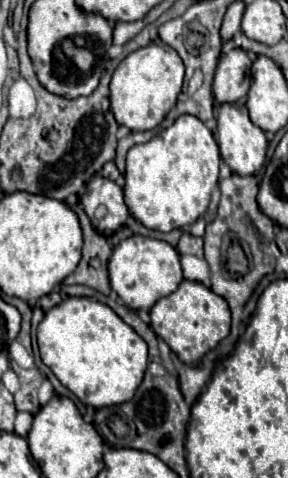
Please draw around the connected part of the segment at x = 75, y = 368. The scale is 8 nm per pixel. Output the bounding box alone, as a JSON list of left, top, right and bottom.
[38,298,148,408]

